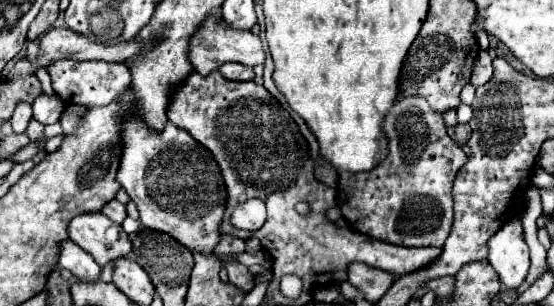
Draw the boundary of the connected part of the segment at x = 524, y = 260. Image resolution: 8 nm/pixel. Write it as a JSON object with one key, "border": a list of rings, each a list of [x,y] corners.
{"border":[[[520,220],[506,222],[490,240],[488,240],[488,262],[494,266],[494,270],[500,276],[500,282],[508,290],[520,288],[520,284],[528,276],[530,268],[530,254],[528,244],[522,236],[522,224]]]}

